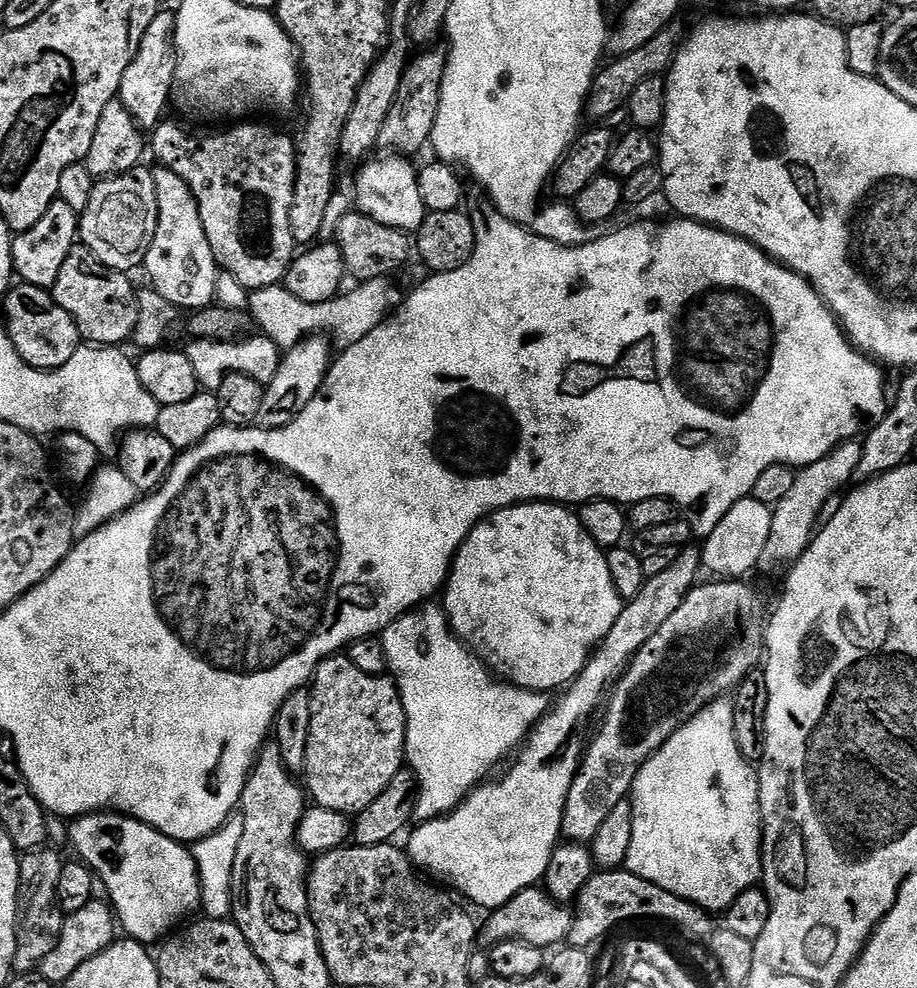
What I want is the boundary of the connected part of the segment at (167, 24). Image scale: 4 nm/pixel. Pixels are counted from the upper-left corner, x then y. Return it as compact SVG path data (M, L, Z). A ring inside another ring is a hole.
M162 10L157 14L154 18L154 22L150 22L150 30L146 30L146 34L142 38L142 42L140 43L140 49L138 50L138 54L134 58L134 62L130 62L130 66L126 70L126 74L122 78L122 82L120 83L120 94L118 99L123 102L128 110L130 110L130 114L136 120L137 124L140 125L141 129L144 130L152 130L155 129L156 125L161 123L165 119L166 113L164 111L167 110L168 104L170 108L170 101L173 99L174 96L174 85L176 82L176 45L174 43L174 37L176 35L176 13L172 10Z

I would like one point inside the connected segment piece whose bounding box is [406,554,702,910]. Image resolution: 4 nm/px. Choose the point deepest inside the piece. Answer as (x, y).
(497, 842)

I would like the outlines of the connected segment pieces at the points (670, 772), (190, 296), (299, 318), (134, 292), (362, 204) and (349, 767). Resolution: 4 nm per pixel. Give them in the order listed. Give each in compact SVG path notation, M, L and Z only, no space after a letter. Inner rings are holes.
M721 698L686 722L640 768L630 793L634 838L627 871L686 898L713 914L723 913L746 890L761 883L764 871L760 778L757 769L738 750L734 738L732 701Z
M157 167L152 177L154 190L158 190L158 230L154 234L154 242L148 248L143 271L148 271L152 279L151 287L176 309L206 308L216 299L216 283L221 269L214 258L210 238L206 238L198 202L190 186L186 186L186 182L182 182L174 170Z
M387 276L365 280L355 285L356 292L345 291L330 302L317 304L302 302L302 298L294 298L294 294L290 294L290 290L284 287L283 283L279 283L269 288L255 289L251 293L250 313L255 320L255 327L282 350L298 346L309 336L324 333L327 333L337 345L340 343L340 346L347 346L354 342L367 341L368 335L372 331L373 335L400 307L402 291L400 292L399 286L394 281L395 279Z
M77 246L70 250L66 262L62 262L62 270L58 273L58 282L50 289L53 298L74 318L81 337L92 346L120 346L123 340L133 339L136 323L140 317L140 301L138 288L128 281L129 277L123 272L106 266L88 248Z
M369 159L363 165L365 168L356 176L354 204L359 211L366 213L370 218L374 218L391 228L399 228L402 232L412 234L422 226L426 215L420 193L418 168L417 165L412 165L411 159L392 159L396 160Z
M337 654L328 657L327 660L316 667L316 675L310 685L310 695L312 698L312 718L310 720L310 742L306 750L306 762L304 763L303 779L308 779L306 783L306 792L309 797L312 796L317 805L321 808L329 808L330 810L338 810L345 814L358 814L366 806L370 806L370 802L374 802L378 798L378 794L382 794L382 790L386 790L386 786L390 786L390 782L405 767L406 757L404 755L404 743L406 742L406 714L402 706L402 698L400 692L396 689L396 682L391 675L371 676L370 674L362 674L362 670L358 670L358 666L354 666L354 662L350 662L347 655Z

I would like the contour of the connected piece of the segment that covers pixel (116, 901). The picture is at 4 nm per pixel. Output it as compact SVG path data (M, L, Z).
M115 810L92 812L88 816L79 817L75 824L76 852L80 855L77 857L96 873L102 881L102 888L108 891L107 899L118 917L119 927L125 937L139 940L145 946L152 946L155 940L163 941L169 933L179 929L189 919L187 916L195 908L201 907L200 871L196 865L195 855L189 849L187 852L184 849L187 847L181 841Z

